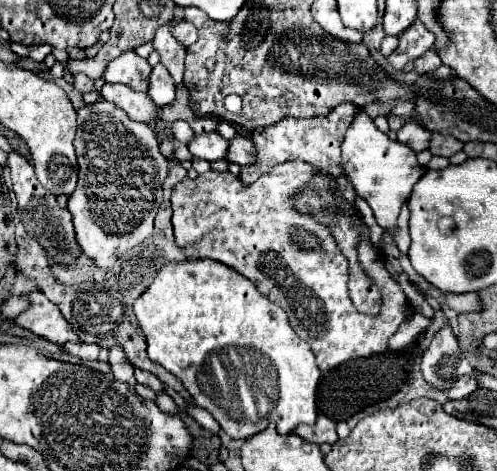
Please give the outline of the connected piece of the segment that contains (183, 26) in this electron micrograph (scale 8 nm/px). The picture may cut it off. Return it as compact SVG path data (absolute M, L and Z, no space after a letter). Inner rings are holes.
M182 20L180 24L176 24L174 30L172 30L172 34L174 34L174 38L176 38L184 48L192 46L192 44L198 40L196 28L194 28L190 22L186 22L186 20Z

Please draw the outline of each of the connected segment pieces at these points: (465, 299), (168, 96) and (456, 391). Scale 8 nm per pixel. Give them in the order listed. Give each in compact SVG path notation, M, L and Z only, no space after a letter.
M444 294L444 302L454 312L476 312L480 310L478 294Z
M162 64L154 66L154 70L150 74L150 92L148 94L158 108L170 104L176 96L176 84L172 82L172 76L168 74L168 68L164 68Z
M464 376L464 378L458 378L458 380L452 384L452 388L442 390L442 394L444 394L448 400L458 400L458 398L464 398L464 396L472 394L476 388L478 388L478 382L476 382L472 376Z

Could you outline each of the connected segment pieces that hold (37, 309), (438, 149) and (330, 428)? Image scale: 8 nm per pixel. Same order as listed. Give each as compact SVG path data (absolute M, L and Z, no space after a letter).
M30 292L30 308L14 318L14 322L56 344L82 342L60 314L60 308L56 308L56 304L50 302L42 292Z
M432 132L432 140L430 140L430 152L436 156L452 156L456 152L462 150L462 142L452 138L452 136L444 136L440 132Z
M318 416L316 424L314 426L306 426L306 424L300 424L294 428L294 432L308 440L308 442L314 442L314 444L336 444L338 442L338 434L336 434L336 424L326 418L326 416Z

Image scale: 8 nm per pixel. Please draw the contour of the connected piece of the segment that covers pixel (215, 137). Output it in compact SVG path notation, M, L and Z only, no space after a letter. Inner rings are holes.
M208 132L202 136L194 136L192 142L188 144L188 150L194 158L204 158L208 162L216 162L216 160L226 160L228 146L230 146L230 142L226 138L222 138L218 132Z

